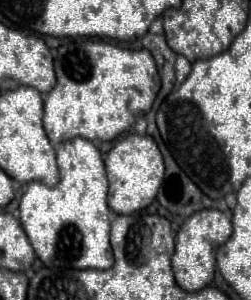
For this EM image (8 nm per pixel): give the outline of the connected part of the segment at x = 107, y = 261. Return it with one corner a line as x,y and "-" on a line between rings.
71,138
67,142
60,142
53,146
55,150
55,164
59,168
59,184
49,188
45,186
43,182
29,182
27,184
27,190
25,194
21,196
21,202
19,202
19,220
21,220
21,226
35,250
35,254
39,256
39,260
45,264
45,266
57,266
57,268
77,268
77,270
83,270
83,268
97,268
97,270
107,270
113,266
113,250
111,250
110,244
110,228
111,228
111,216
109,212
114,212
107,206
107,190
109,190
109,184
107,184
107,174
105,174
104,157
101,156
101,152
95,148
95,144
87,138

